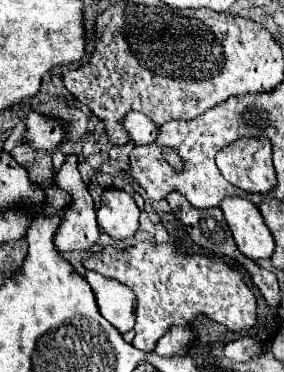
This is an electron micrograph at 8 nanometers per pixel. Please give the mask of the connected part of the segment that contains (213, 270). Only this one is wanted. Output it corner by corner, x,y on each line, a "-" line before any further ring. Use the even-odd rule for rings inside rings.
142,240
128,248
120,248
116,244
102,246
96,254
84,258
82,266
86,270
100,272
102,276
118,278
134,290
138,306
134,326
136,336
132,344
144,352
154,352
156,342
174,324
188,328
200,314
214,322
222,322
234,332
252,328
258,322
256,297
244,284
240,272
222,260
184,254
170,242
154,244
150,240

